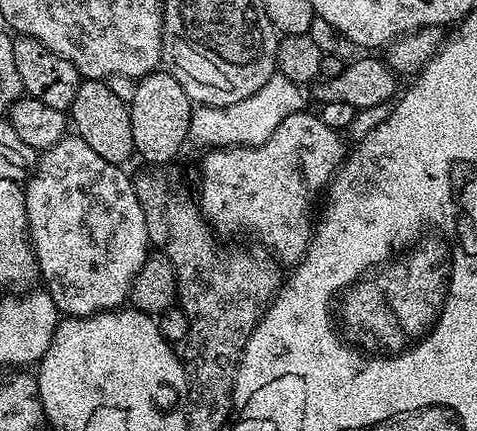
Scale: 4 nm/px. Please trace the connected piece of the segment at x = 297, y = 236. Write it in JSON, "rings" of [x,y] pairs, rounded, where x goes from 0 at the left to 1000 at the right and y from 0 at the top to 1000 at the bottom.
{"rings":[[[635,255],[604,265],[579,292],[579,311],[539,343],[434,350],[415,399],[423,448],[411,455],[432,517],[468,550],[518,538],[568,575],[593,615],[623,613],[650,568],[662,476],[730,360],[727,327],[709,316],[702,299],[679,292],[673,267]]]}

